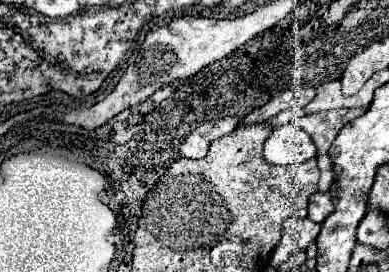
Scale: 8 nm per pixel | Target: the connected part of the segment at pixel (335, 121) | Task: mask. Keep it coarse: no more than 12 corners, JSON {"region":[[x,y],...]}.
{"region":[[332,109],[306,115],[316,145],[318,191],[330,189],[334,173],[328,149],[340,129],[366,109]]}

